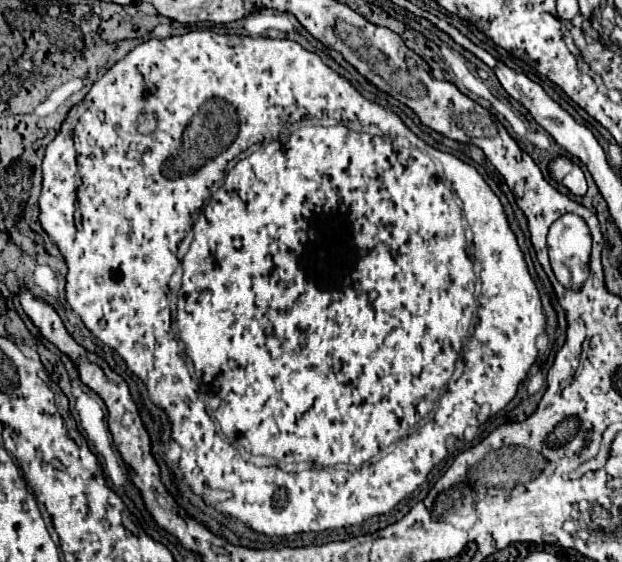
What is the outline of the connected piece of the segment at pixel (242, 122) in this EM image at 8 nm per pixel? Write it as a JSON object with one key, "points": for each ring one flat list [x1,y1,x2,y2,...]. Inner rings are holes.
{"points":[[194,30,194,32,188,32,188,34,184,34,184,36,170,36,170,38,164,38,164,40,148,40,148,42,138,44,132,52,128,52,122,60,118,60,98,82,94,82,94,86,90,88,90,92,84,96,84,100,82,100,80,104,74,104,74,106,70,108,66,120,62,122,60,132,58,132,56,138,46,146,46,154,44,154,44,160,42,160,42,192,40,192,40,198,38,198,38,208,40,208,40,216,38,216,40,226,42,226,44,232,50,236,50,240,58,246,58,250,62,252,62,256,64,256,64,260,66,260,66,266,68,266,68,274,66,274,66,302,68,302,68,306,82,318,82,322,86,324,86,328,88,328,100,342,104,342,104,344,110,346,118,356,122,356,122,360,126,362,126,366,130,368,130,372,132,372,134,376,138,376,138,378,146,384,148,394,150,394,150,400,166,412,166,416,168,416,168,420,170,420,170,424,172,424,172,434,170,434,170,438,172,438,174,442,178,442,180,448,182,448,182,454,180,454,180,460,178,460,178,468,180,468,180,472,182,472,184,484,188,484,190,490,192,490,196,496,200,496,208,506,212,506,216,512,220,512,220,514,224,514,224,516,228,516,228,518,234,518,234,520,246,524,248,528,252,528,254,532,266,534,266,536,290,536,290,534,302,534,302,532,324,532,324,530,332,530,332,528,346,528,346,526,362,524,362,522,368,520,370,516,390,512,402,498,410,496,410,494,426,480,426,476,430,474,430,470,432,470,438,462,442,462,442,460,446,458,446,444,444,444,444,442,446,442,448,436,462,438,466,426,480,426,480,424,484,424,490,416,498,414,498,412,516,396,520,384,524,382,524,378,526,378,528,372,530,372,530,366,532,366,532,364,536,362,536,358,538,358,536,338,546,330,546,316,544,316,544,310,542,310,540,294,538,294,538,288,536,288,536,284,534,284,530,272,528,272,528,266,526,266,524,254,522,254,522,250,520,250,520,246,518,246,516,234,512,232,512,228,510,228,510,224,508,224,508,218,506,218,506,212,504,212,504,208,502,208,502,204,500,204,500,198,492,192,492,188,486,184,486,180,480,176,480,172,478,172,472,164,466,164,466,162,462,162,460,158,456,158,454,154,442,152,425,144,425,142,419,139,412,130,400,120,400,116,398,116,396,112,386,110,386,108,382,108,380,104,366,100,344,76,340,76,340,74,334,72,330,66,326,66,318,54,304,50,298,42,292,42,292,40,274,40,274,38,268,38,268,36,252,38,252,36,238,36,238,34,216,34,216,32,212,32,212,30],[146,114,152,114,152,116,154,116,154,120,156,120,154,126,142,126,142,124,140,124,140,116,146,116],[304,116,338,118,338,122,342,122,342,120,358,120,360,124,374,124,374,126,378,126,380,132,384,132,384,134,370,134,370,132,366,132,366,130,362,130,362,132,360,132,360,130,348,130,344,124,336,124,336,126,302,126,302,128,290,130,286,136,280,136,280,134,278,134,282,120,284,120,284,122,296,122,296,120,300,120,300,118,304,118],[252,142,262,142,262,146,260,146,256,152,248,154,246,158,238,160,236,166,230,168,230,174,226,174,226,182,222,182,222,190,218,190,218,202,222,202,222,214,226,214,226,238,222,238,222,242,210,242,210,226,214,226,214,222,202,222,202,218,200,218,200,220,196,218,194,219,194,224,192,224,192,212,198,210,198,208,202,206,202,202,211,195,212,190,217,189,218,186,221,185,221,182,216,183,216,181,224,179,228,160,236,158,236,156,238,156,242,150,246,150,248,144,252,144],[425,152,433,160,441,160,441,163,444,164,445,177,443,177,442,171,441,174,437,174,436,164,424,154],[445,178,452,183,454,192,456,192,458,198,462,200,464,216,466,216,468,226,472,228,472,234,474,234,474,256,476,256,476,260,482,264,482,274,480,274,480,276,482,276,482,292,480,292,480,296,478,296,478,320,476,320,476,326,474,326,474,332,472,332,470,338,468,338,468,334,470,334,470,326,472,326,472,318,474,318,474,310,476,310,476,298,474,298,474,280,476,280,476,276,474,276,474,268,472,268,472,258,468,256,468,246,466,244,466,236,464,236,464,226,462,226,462,208,456,204,452,189],[190,226,192,226,192,230,194,230,194,240,192,230,189,231,189,239,185,239,186,235,184,237,184,234,188,232],[180,262,182,262,182,286,180,286,180,290,178,290,178,304,176,304,176,312,174,312,174,324,178,326,178,338,184,342,186,350,180,346,176,334,172,332,172,318,170,318,170,308,168,308,168,298,166,298,170,276,172,276,174,270,180,266],[274,286,280,286,280,292,278,292,278,294,276,294,276,290,272,290],[464,338,468,338,468,346,466,346,466,370,464,370,464,374,460,376,460,380,456,380,456,382,452,382,452,384,448,386,448,382,450,382,450,378,452,378,452,374,454,374,454,366,456,366,458,354,460,354,460,350,462,350,462,346,464,346],[184,352,186,352,186,358,194,364,194,370,193,368,191,370,192,378,196,379,198,378,198,374,200,374,200,396,202,396,204,400,206,400,206,396,208,396,208,404,206,404,208,412,206,412,204,402,202,402,202,398,198,396,196,386,194,386,194,382,192,382,192,378,190,378,188,364,184,364],[208,414,218,422,218,426,220,426,220,430,226,434,226,438,232,440,236,446,242,446,246,452,254,452,254,450,256,450,256,452,264,452,262,456,270,456,270,458,276,458,278,462,286,462,286,464,306,462,306,464,310,464,308,470,304,470,304,472,300,472,300,474,290,474,290,472,280,470,278,466,258,468,258,466,252,466,252,464,244,462,242,456,240,456,228,442,224,442,224,440,216,434,216,426,214,426,214,422,212,422,212,418,210,418],[392,444,394,444,394,448,392,448,388,454,384,454,384,450,390,448]]}

